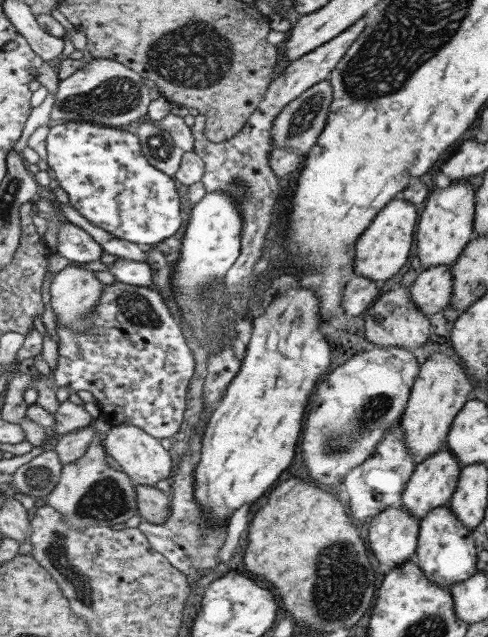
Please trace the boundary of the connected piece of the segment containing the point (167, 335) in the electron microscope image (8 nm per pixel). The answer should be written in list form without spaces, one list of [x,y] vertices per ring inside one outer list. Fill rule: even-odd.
[[[114,281],[111,284],[103,284],[101,293],[99,294],[99,299],[97,300],[93,311],[87,316],[87,324],[89,324],[87,333],[84,331],[81,333],[71,331],[70,328],[65,327],[62,323],[55,324],[55,332],[56,336],[58,336],[59,342],[57,342],[56,365],[51,373],[53,376],[53,384],[58,387],[67,386],[70,390],[86,390],[86,392],[90,392],[90,394],[92,394],[92,398],[94,398],[94,402],[99,408],[101,416],[105,418],[107,424],[110,426],[126,422],[135,427],[141,428],[146,432],[146,434],[149,434],[158,440],[161,438],[170,439],[178,430],[178,427],[182,422],[182,415],[185,411],[185,407],[189,403],[187,386],[194,372],[197,353],[188,348],[178,323],[174,322],[173,316],[170,314],[168,308],[166,308],[166,305],[162,302],[160,295],[154,289],[145,286],[134,286],[118,281]]]

